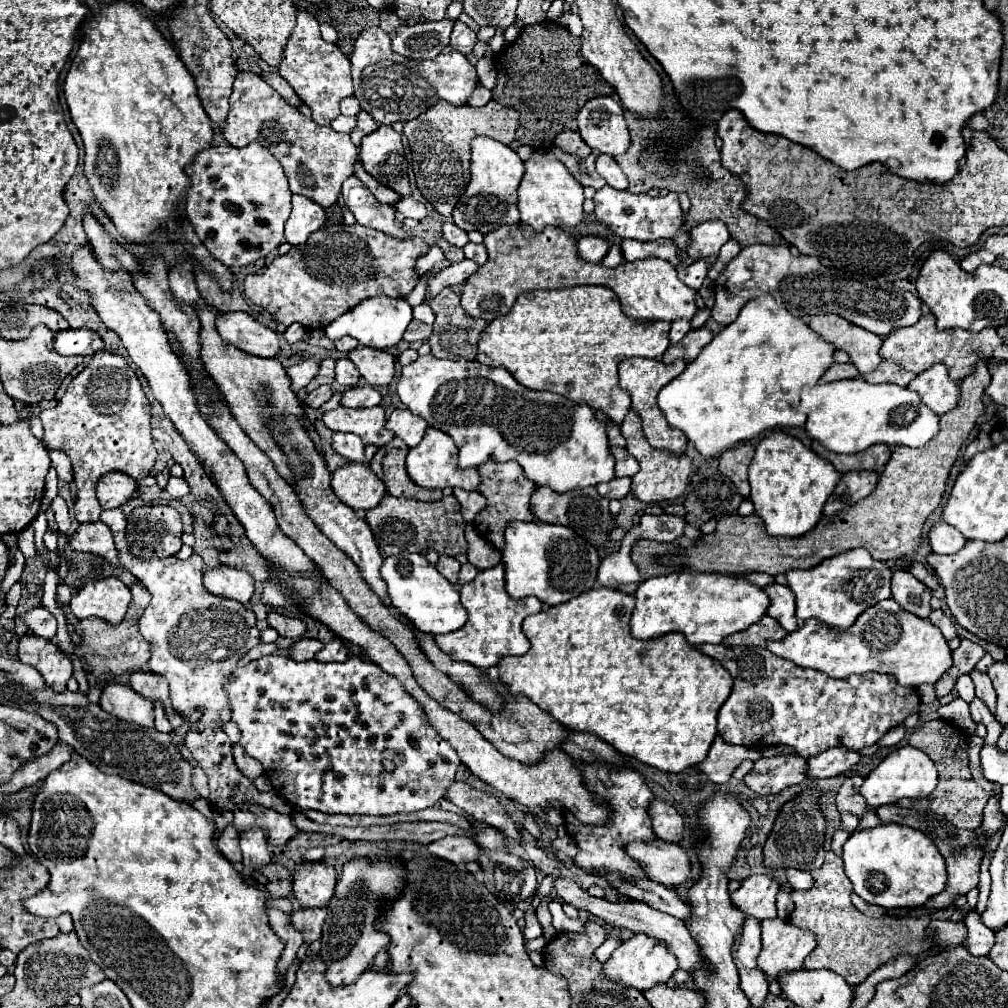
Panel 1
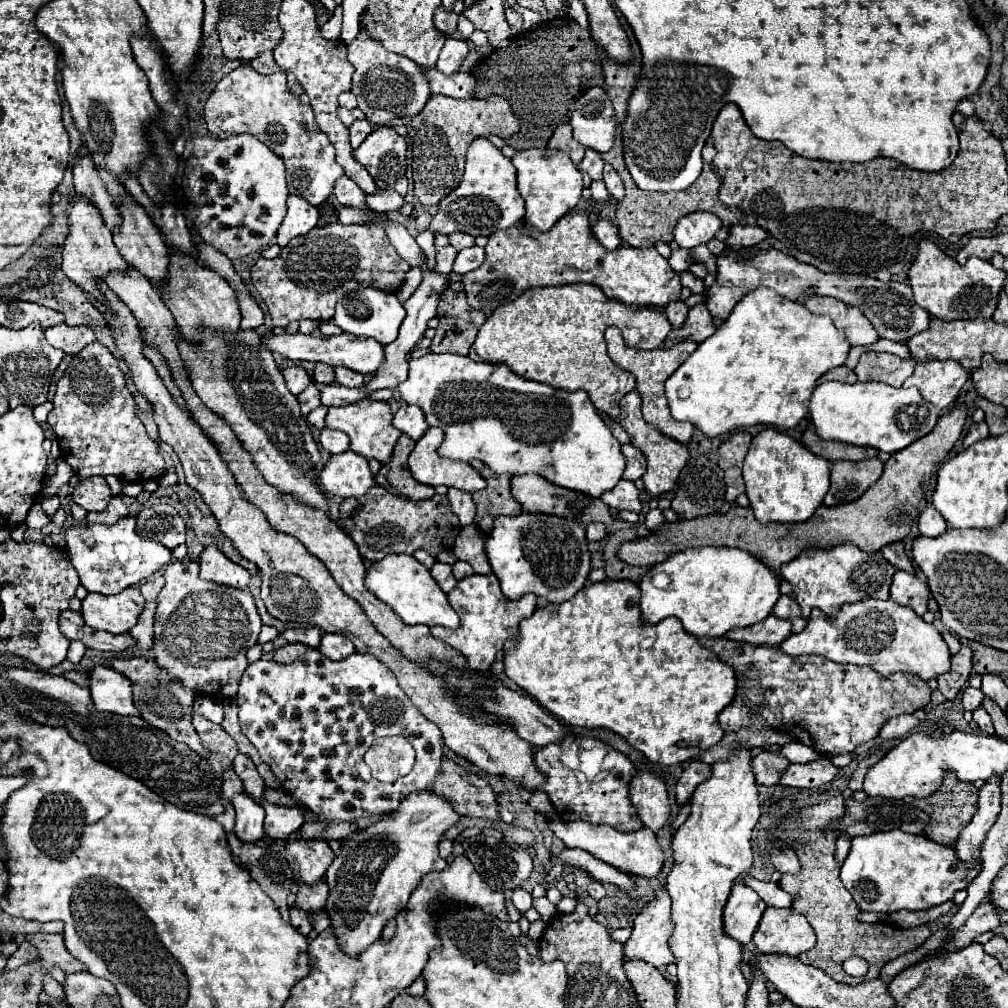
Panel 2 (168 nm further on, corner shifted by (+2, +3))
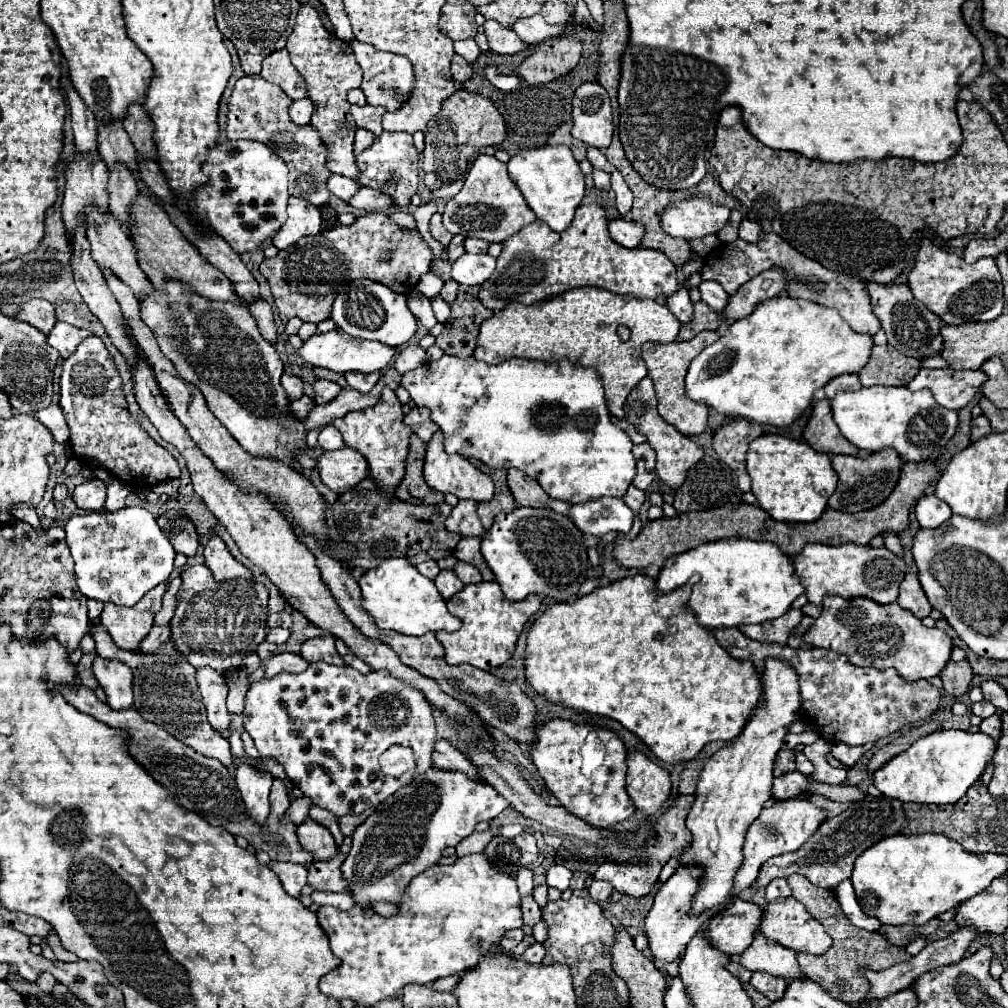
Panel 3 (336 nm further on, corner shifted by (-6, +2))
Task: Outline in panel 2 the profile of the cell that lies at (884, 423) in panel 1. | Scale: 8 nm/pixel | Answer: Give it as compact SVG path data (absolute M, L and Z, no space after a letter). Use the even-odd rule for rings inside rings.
M827 381L813 389L809 399L809 415L817 435L849 445L875 447L885 453L895 453L927 435L937 425L937 409L927 403L917 387L891 387L885 383L839 383Z

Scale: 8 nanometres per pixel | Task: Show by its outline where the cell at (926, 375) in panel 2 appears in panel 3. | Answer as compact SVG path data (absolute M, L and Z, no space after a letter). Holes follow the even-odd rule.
M921 368L919 374L909 382L909 390L923 390L929 388L933 392L933 398L943 408L961 410L971 402L971 398L977 394L979 386L987 380L987 376L981 370L931 370Z

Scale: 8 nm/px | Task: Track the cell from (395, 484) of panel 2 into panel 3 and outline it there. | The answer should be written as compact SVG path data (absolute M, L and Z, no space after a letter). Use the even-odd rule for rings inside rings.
M415 434L411 436L411 448L407 456L407 472L403 482L397 488L397 498L409 504L441 504L443 494L435 492L427 486L423 478L423 460L425 460L425 448L427 444L419 440Z

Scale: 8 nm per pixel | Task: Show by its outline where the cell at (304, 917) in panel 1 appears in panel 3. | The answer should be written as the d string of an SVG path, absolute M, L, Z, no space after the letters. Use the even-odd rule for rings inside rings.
M337 850L337 856L323 862L313 862L309 868L309 884L317 890L345 890L347 880L343 880L341 864L345 860L345 852Z

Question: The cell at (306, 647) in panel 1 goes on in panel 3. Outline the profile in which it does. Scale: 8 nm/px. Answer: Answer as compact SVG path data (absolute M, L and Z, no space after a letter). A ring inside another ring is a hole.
M277 654L273 658L267 660L265 664L265 678L271 678L271 676L277 676L281 672L291 672L291 674L299 674L307 668L309 664L299 656L299 654Z

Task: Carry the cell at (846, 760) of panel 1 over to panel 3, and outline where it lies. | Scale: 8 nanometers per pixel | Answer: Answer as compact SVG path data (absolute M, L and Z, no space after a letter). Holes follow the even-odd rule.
M791 772L791 774L783 774L779 778L773 780L773 788L771 788L771 796L775 800L787 800L787 798L795 798L801 796L803 792L807 792L807 778L801 772Z

